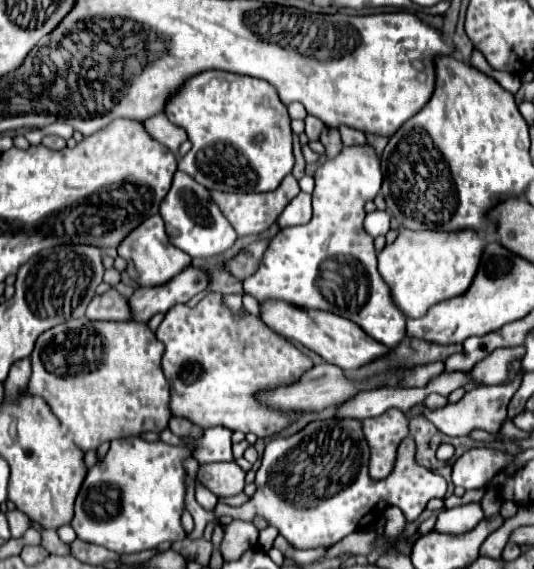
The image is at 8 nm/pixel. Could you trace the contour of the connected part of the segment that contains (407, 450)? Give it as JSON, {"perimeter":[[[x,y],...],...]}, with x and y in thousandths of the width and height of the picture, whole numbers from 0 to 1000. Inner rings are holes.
{"perimeter":[[[612,736],[612,740],[579,743],[571,754],[564,754],[560,761],[552,761],[545,768],[515,768],[500,779],[493,807],[489,807],[489,821],[485,821],[481,838],[478,838],[481,863],[451,891],[433,895],[429,888],[410,884],[399,902],[384,898],[365,880],[365,849],[350,835],[346,838],[346,852],[350,852],[346,895],[365,912],[365,930],[354,937],[354,944],[361,944],[361,947],[376,944],[384,923],[397,917],[399,909],[433,905],[436,912],[451,912],[451,916],[474,916],[478,909],[493,909],[500,916],[500,923],[515,926],[522,933],[522,940],[530,940],[552,965],[582,965],[582,961],[597,961],[597,958],[609,958],[609,954],[624,958],[624,954],[639,951],[642,944],[650,944],[654,937],[699,923],[728,888],[747,891],[762,905],[762,916],[777,916],[788,905],[788,898],[796,895],[803,877],[833,873],[833,863],[837,863],[837,845],[826,835],[815,835],[811,828],[781,817],[777,794],[779,784],[773,770],[760,768],[749,780],[749,810],[743,810],[743,821],[717,845],[699,845],[699,842],[691,842],[691,831],[687,831],[687,824],[691,824],[691,786],[687,786],[687,775],[676,761],[676,740]],[[526,842],[549,842],[552,845],[549,859],[541,863],[541,877],[526,873]]]}

